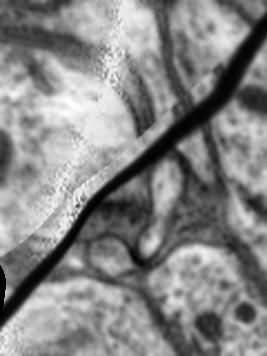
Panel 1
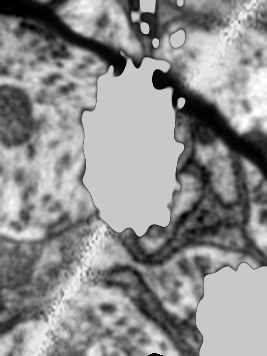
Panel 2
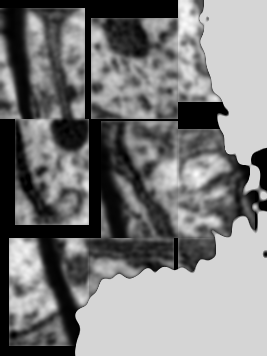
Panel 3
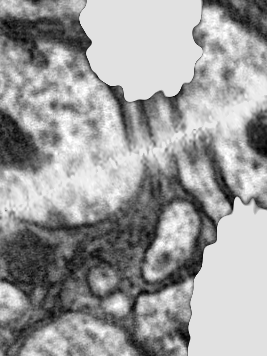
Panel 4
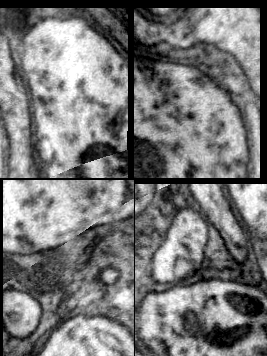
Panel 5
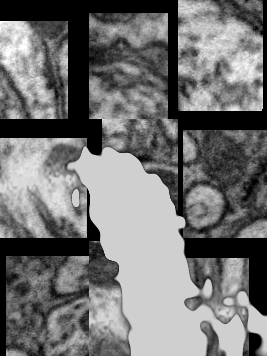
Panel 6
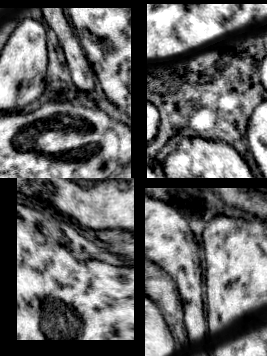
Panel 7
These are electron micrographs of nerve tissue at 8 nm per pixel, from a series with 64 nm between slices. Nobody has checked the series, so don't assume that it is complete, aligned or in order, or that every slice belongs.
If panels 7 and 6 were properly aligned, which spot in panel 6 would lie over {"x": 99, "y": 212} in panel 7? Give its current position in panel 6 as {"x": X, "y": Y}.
{"x": 142, "y": 35}

